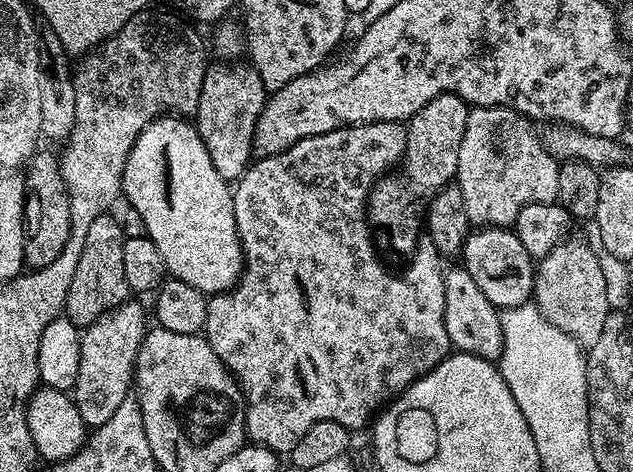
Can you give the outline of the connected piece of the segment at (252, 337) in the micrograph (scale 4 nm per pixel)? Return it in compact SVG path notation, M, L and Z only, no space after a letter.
M381 120L371 124L349 124L346 128L337 128L328 134L304 138L280 154L255 159L233 185L236 228L244 257L242 274L229 292L220 292L207 299L204 335L212 350L216 350L216 358L220 358L222 365L233 374L244 393L246 434L253 443L262 444L279 454L289 454L296 442L300 442L300 438L304 438L304 434L316 426L316 422L335 420L340 422L340 426L351 430L362 428L366 423L367 427L379 410L401 396L409 384L416 383L450 355L452 345L448 338L448 326L444 326L444 258L436 246L432 246L430 239L423 238L419 240L414 255L409 257L406 276L393 276L382 265L374 249L375 237L368 223L368 190L374 187L376 178L387 175L401 161L405 152L405 123Z

